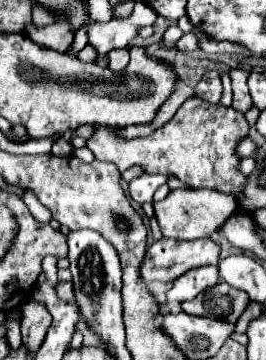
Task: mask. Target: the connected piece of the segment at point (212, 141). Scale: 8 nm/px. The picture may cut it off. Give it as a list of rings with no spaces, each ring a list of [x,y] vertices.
[[[191,96],[181,104],[177,114],[153,134],[127,140],[119,136],[119,128],[97,124],[93,126],[93,136],[87,140],[87,148],[97,160],[113,162],[121,172],[133,164],[141,164],[149,174],[173,174],[189,188],[213,188],[237,200],[247,184],[247,176],[239,170],[241,156],[237,154],[237,146],[247,136],[249,124],[241,112]]]

